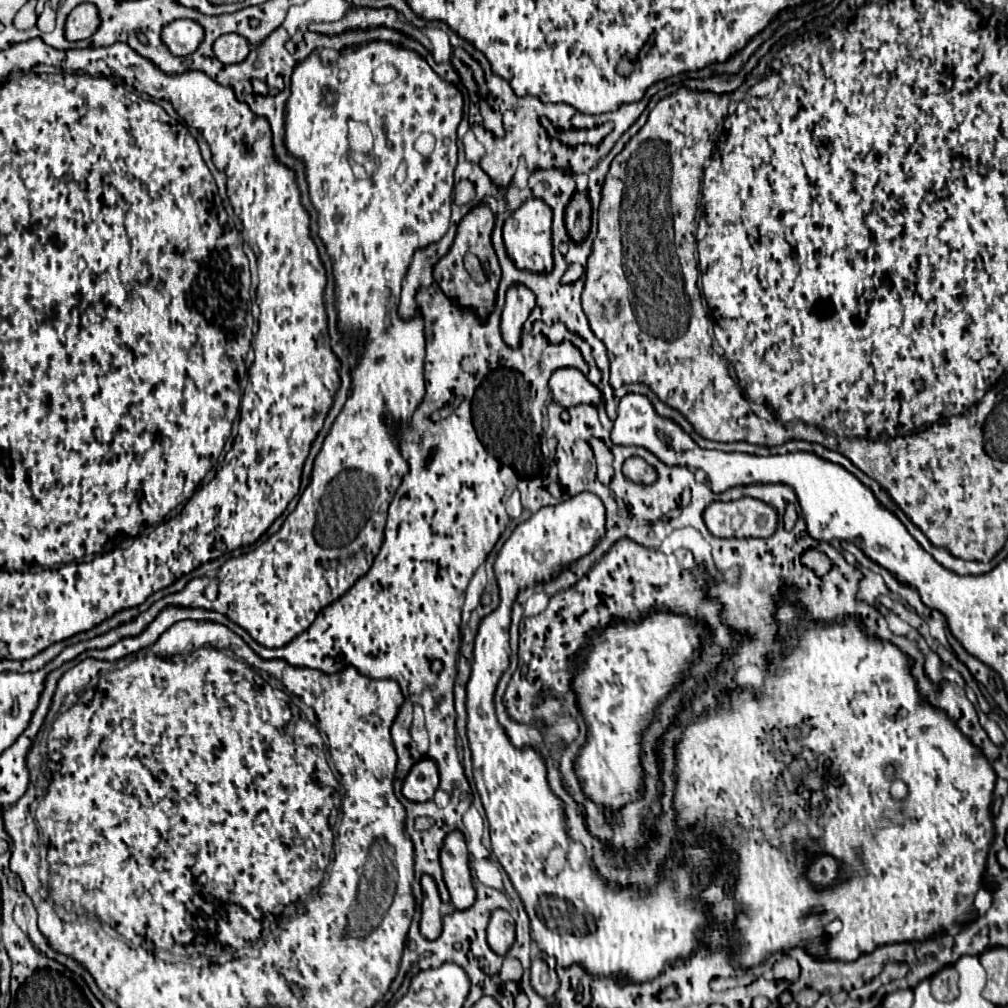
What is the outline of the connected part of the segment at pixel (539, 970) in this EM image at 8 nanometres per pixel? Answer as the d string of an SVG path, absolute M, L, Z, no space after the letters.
M534 959L532 961L532 987L540 997L552 997L558 991L558 975L548 967L546 961Z

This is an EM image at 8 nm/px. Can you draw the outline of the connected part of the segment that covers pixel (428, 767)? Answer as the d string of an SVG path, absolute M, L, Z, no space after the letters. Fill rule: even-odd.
M424 757L422 761L412 765L412 769L404 781L402 793L410 801L428 801L428 799L432 799L434 791L438 789L438 783L440 783L438 765L434 765L434 761L430 761L430 757Z

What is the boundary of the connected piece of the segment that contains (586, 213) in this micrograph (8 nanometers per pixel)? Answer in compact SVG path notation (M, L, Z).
M574 193L566 207L566 229L574 243L582 243L590 231L590 199L586 193Z

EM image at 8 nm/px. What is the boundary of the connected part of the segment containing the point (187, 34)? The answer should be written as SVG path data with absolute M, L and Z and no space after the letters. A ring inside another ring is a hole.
M178 19L162 29L162 43L172 55L184 57L198 49L204 39L204 29L190 19Z

